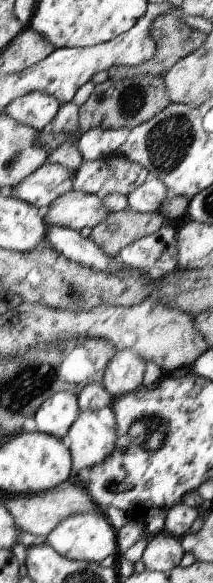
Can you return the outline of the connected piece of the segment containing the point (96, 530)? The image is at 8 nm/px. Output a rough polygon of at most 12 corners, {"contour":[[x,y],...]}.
{"contour":[[95,512],[65,518],[46,542],[64,557],[99,562],[118,546]]}

